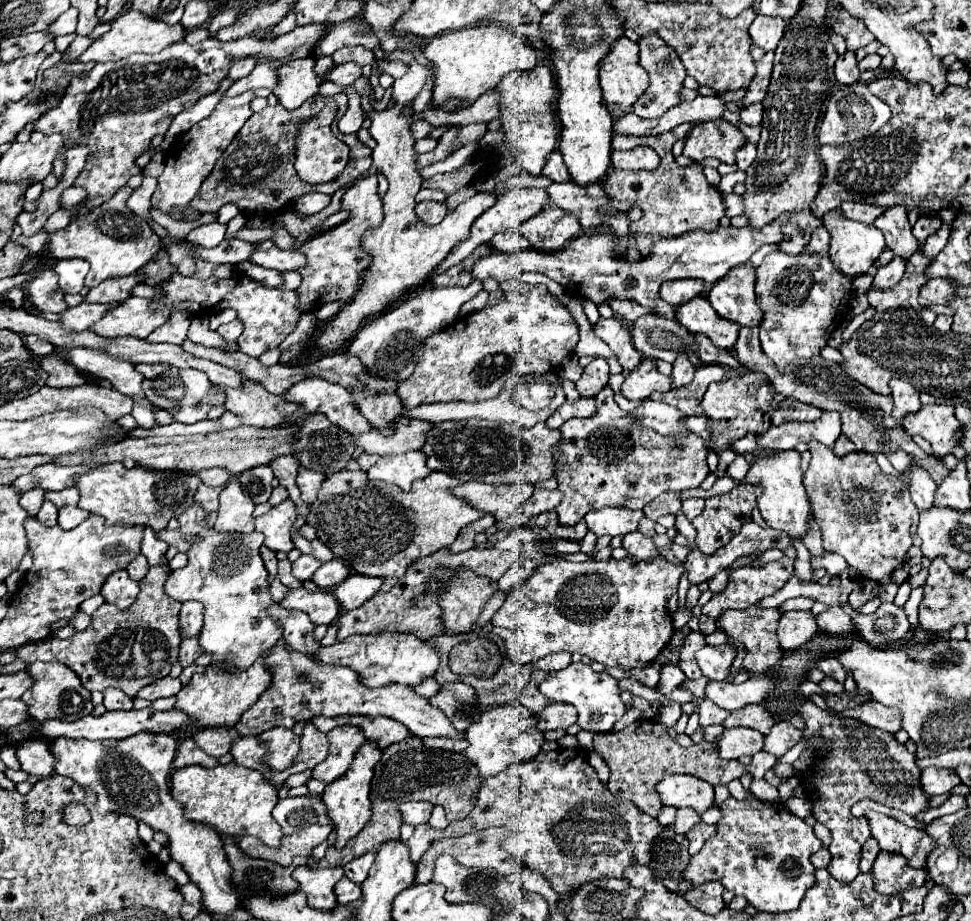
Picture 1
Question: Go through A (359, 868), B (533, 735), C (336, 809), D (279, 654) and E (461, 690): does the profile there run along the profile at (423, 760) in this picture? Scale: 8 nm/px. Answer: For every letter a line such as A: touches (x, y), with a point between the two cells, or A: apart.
A: touches (362, 854)
B: touches (473, 764)
C: touches (370, 801)
D: touches (416, 735)
E: apart

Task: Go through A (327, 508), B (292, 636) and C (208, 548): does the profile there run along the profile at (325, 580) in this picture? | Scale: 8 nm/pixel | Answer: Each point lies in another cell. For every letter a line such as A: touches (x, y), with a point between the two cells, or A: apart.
A: touches (345, 562)
B: apart
C: apart

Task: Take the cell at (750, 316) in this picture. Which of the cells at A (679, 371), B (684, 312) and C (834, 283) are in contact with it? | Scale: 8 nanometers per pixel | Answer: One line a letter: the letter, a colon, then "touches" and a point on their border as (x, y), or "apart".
A: apart
B: touches (719, 315)
C: touches (755, 297)

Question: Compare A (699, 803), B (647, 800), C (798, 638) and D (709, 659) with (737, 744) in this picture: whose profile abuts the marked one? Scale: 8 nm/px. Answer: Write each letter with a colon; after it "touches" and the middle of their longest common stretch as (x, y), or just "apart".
A: apart
B: touches (723, 757)
C: apart
D: apart

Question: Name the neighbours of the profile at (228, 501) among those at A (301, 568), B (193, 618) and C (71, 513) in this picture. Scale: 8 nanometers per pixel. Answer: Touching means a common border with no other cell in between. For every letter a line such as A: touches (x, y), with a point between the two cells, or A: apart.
A: apart
B: apart
C: apart

